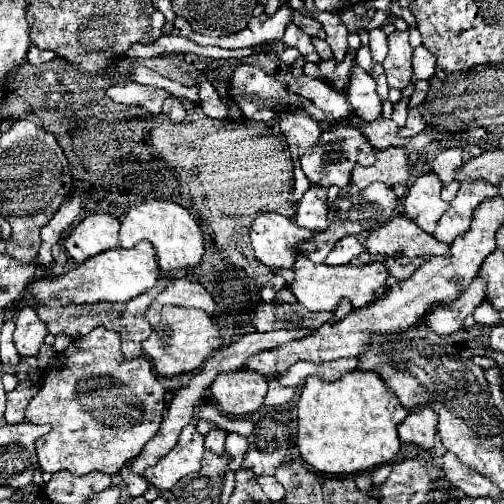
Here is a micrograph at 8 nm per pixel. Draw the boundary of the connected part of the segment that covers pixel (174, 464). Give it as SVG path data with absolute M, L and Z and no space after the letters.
M189 423L181 435L177 447L173 447L155 467L145 471L145 479L159 491L171 491L171 487L185 475L201 469L203 457L203 435L197 433L195 425Z

